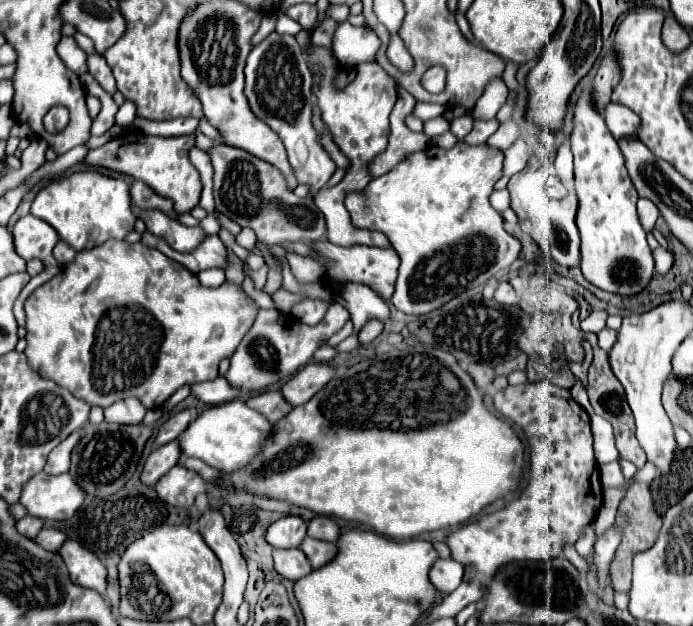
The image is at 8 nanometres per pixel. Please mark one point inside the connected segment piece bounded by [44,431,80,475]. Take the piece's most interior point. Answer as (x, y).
(58, 462)

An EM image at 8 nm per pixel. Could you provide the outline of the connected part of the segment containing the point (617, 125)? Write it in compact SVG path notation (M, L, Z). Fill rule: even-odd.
M608 103L604 107L604 117L606 117L608 129L616 139L622 139L626 135L636 135L640 125L640 119L632 111L628 111L628 107L618 103Z

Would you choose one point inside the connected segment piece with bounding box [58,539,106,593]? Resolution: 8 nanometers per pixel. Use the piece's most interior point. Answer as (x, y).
(85, 570)

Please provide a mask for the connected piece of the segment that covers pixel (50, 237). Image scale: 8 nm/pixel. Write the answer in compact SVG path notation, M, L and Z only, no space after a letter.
M34 215L20 217L18 223L14 225L14 247L20 257L26 261L30 259L40 259L44 261L44 273L42 273L42 283L50 281L58 271L60 263L54 259L52 249L58 243L58 233L46 223L40 221Z

